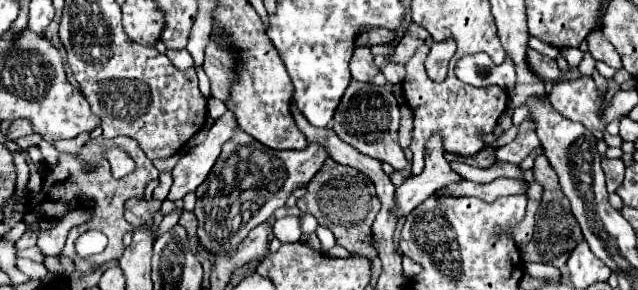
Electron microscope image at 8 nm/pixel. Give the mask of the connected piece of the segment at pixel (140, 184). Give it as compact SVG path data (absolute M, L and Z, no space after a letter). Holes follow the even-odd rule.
M119 136L112 140L98 137L98 140L90 140L80 156L70 156L70 154L60 154L60 164L56 168L46 168L44 172L44 178L42 178L42 192L36 194L32 200L30 200L30 208L36 210L38 214L42 214L42 218L46 220L60 220L64 218L68 212L76 210L82 202L80 202L80 196L88 196L94 200L92 206L88 206L88 210L92 212L92 220L88 224L82 224L82 226L76 226L70 230L68 234L68 240L66 240L66 246L64 246L64 252L66 256L70 256L76 264L76 270L80 272L92 272L96 270L96 266L100 266L102 262L108 262L112 258L120 258L120 254L124 252L124 244L122 244L122 236L126 232L132 232L132 226L128 226L126 218L124 218L124 202L128 198L142 198L144 196L144 188L150 180L158 178L158 170L154 168L154 164L146 158L146 154L140 150L140 146L136 144L136 140L128 136ZM105 141L105 142L103 142ZM112 145L122 145L120 148L124 148L128 152L128 156L134 158L136 162L136 170L124 178L114 178L112 172L110 172L110 162L104 160L102 156L102 148L109 148ZM84 162L94 162L98 164L98 172L86 172L82 168ZM86 230L100 230L106 234L108 238L108 246L102 254L94 254L94 256L88 256L88 258L82 258L76 254L76 248L74 248L74 242L80 234L84 234Z

